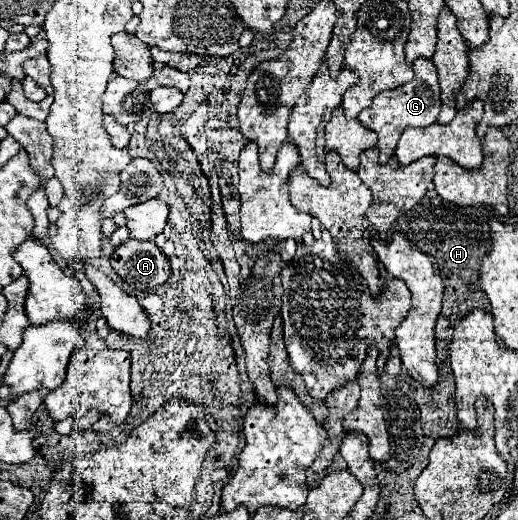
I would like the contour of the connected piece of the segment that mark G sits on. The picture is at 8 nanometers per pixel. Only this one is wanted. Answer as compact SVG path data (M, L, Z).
M417 59L413 63L413 71L415 71L415 79L405 83L403 87L399 89L393 89L393 91L387 91L387 93L379 93L371 107L363 109L359 113L359 121L375 131L379 135L379 141L377 141L377 149L379 149L379 161L381 165L385 165L393 153L395 153L395 145L401 137L401 133L407 129L407 127L429 127L431 123L437 121L437 115L439 115L439 109L441 109L441 99L439 99L439 83L437 83L437 71L435 71L435 65L431 59Z

